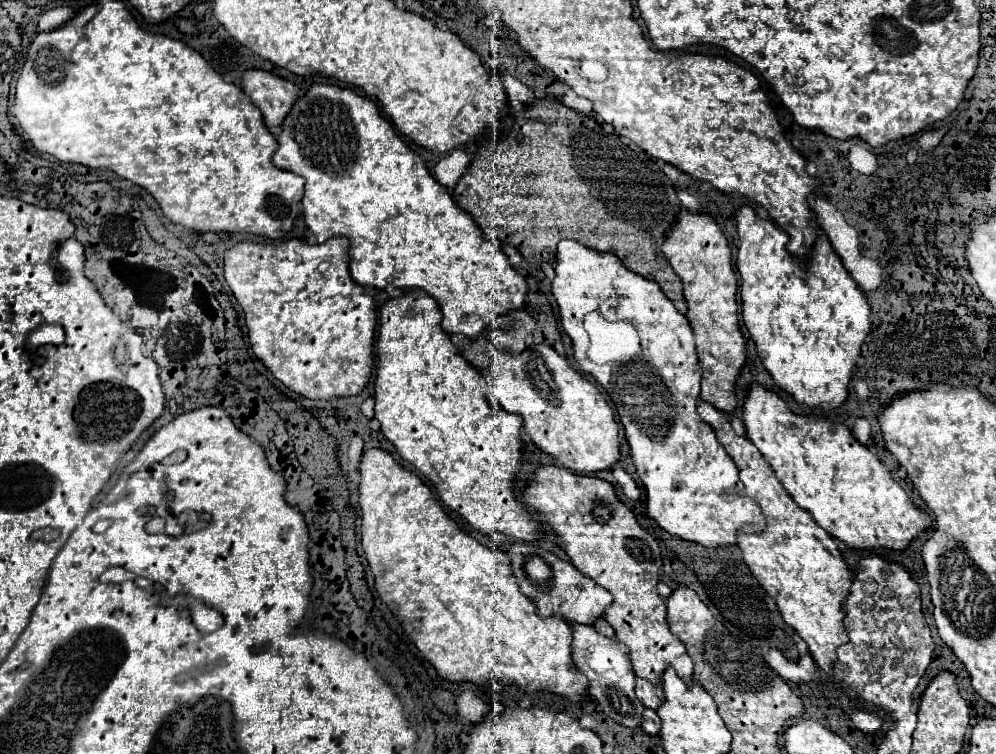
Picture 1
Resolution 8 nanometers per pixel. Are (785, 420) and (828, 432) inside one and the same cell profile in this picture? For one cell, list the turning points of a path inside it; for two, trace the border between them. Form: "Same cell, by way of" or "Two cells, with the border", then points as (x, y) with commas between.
Same cell, by way of (826, 430)

